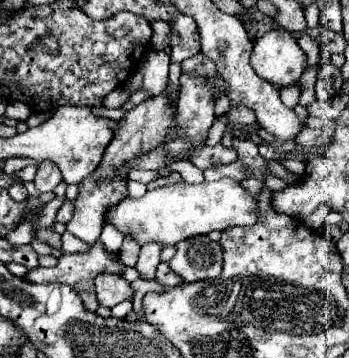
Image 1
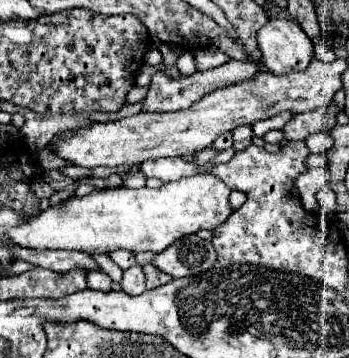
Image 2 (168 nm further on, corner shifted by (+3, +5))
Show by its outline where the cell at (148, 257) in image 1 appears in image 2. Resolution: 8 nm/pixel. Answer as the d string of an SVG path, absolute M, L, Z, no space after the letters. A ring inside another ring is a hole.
M133 265L131 269L125 269L121 287L129 295L143 293L145 291L145 273L143 273L143 267L141 265Z

